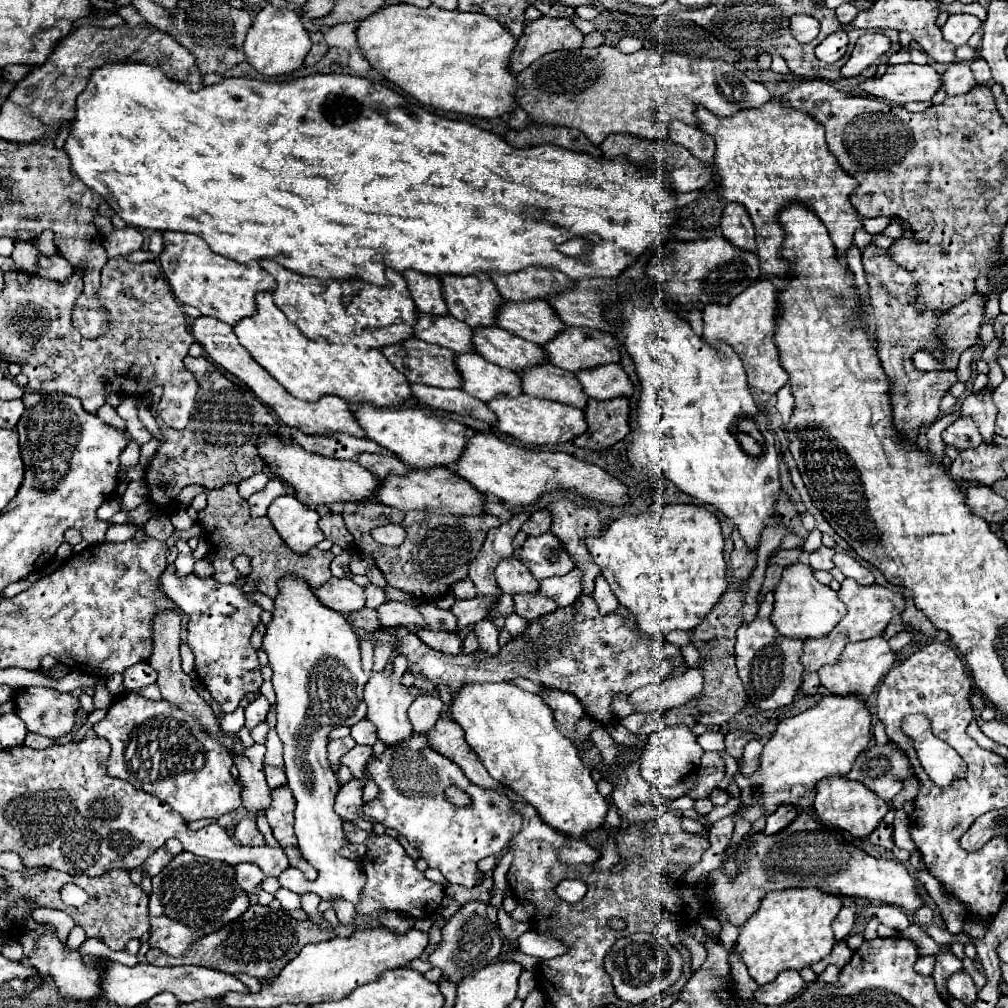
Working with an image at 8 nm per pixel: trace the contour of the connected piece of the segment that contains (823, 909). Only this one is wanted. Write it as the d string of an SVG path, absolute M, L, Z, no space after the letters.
M816 888L768 892L768 896L764 896L764 900L762 900L760 910L756 914L752 914L740 928L740 936L738 936L738 944L736 944L736 950L740 952L742 960L746 962L750 976L762 986L762 984L772 982L778 976L778 972L782 972L782 970L802 970L802 968L826 958L832 952L832 946L836 942L830 924L838 916L840 908L842 908L842 900L838 896L820 892Z

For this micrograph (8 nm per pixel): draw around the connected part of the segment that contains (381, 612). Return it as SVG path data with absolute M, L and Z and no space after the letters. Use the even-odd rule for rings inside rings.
M386 600L376 608L378 612L378 622L384 628L396 628L396 626L424 626L424 618L416 610L416 606L410 606L406 602L396 602L396 600Z

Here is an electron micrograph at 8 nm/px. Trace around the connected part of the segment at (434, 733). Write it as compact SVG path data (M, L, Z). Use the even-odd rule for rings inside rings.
M440 716L438 722L432 726L432 730L424 732L424 736L430 742L430 748L440 752L442 756L450 758L454 764L458 764L464 774L468 776L470 782L478 784L480 788L490 788L490 790L508 790L502 784L498 784L482 766L482 762L478 760L478 756L474 754L474 750L468 746L468 742L464 740L464 732L462 728L454 722L448 720L446 716Z

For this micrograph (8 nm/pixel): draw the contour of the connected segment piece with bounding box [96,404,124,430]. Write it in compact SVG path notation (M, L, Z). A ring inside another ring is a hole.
M104 404L104 406L96 412L96 416L100 416L106 424L110 424L110 426L114 426L114 428L118 428L118 430L124 430L124 420L116 414L116 410L114 410L110 404Z

